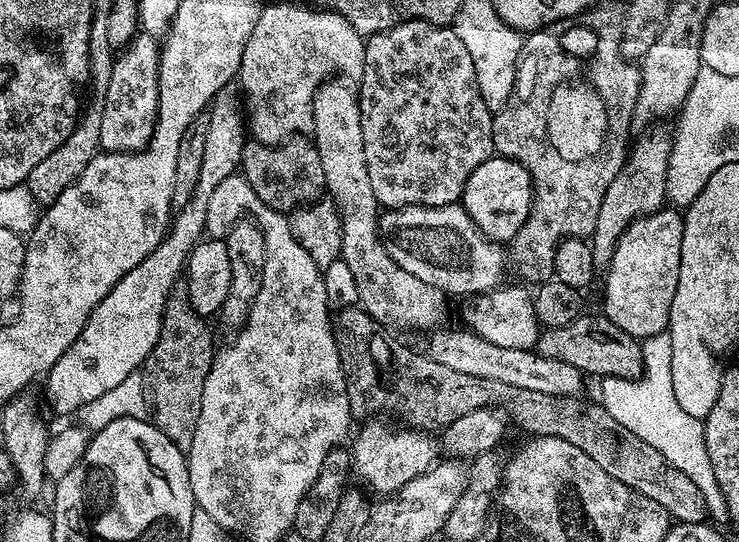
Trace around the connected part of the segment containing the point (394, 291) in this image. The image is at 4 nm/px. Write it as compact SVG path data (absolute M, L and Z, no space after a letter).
M340 78L333 79L316 91L312 107L312 131L314 143L318 150L318 158L322 158L322 174L327 195L336 203L336 209L342 222L342 259L354 273L354 282L358 285L358 298L365 312L377 320L382 326L393 324L396 328L424 328L432 330L441 323L444 316L444 300L446 294L426 282L422 278L414 278L414 274L406 274L402 266L390 258L383 240L380 238L380 221L378 205L374 198L374 190L370 187L370 174L366 174L366 150L362 146L362 114L357 93L352 92Z

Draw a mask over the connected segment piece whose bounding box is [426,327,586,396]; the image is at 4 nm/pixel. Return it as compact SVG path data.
M444 328L427 333L426 354L434 362L462 374L474 374L474 378L494 378L494 382L506 382L506 386L518 386L522 390L538 390L538 394L551 396L580 396L583 393L585 373L580 372L570 362L558 358L546 358L533 349L510 350L486 342L476 332L460 328Z

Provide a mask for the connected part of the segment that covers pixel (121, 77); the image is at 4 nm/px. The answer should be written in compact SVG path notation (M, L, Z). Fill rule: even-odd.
M140 30L115 57L110 86L103 89L102 134L100 146L105 152L141 152L148 147L156 125L156 111L160 105L160 53L162 44L157 37Z

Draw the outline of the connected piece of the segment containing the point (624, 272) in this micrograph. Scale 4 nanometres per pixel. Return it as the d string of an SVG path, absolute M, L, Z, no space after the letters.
M672 206L659 208L649 216L638 218L626 229L622 238L618 238L614 258L610 258L603 273L603 315L614 322L618 330L626 330L626 334L635 336L641 342L668 327L674 290L678 290L683 229L683 215Z

